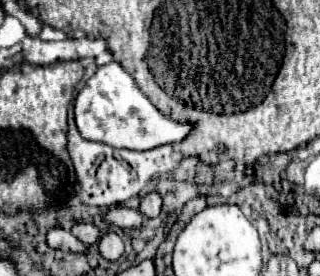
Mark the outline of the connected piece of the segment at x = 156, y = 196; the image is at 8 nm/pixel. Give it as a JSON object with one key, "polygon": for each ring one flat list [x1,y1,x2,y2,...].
{"polygon":[[151,192,145,198,141,198,141,214,147,218,155,218,159,216,161,210,161,194,159,192]]}

